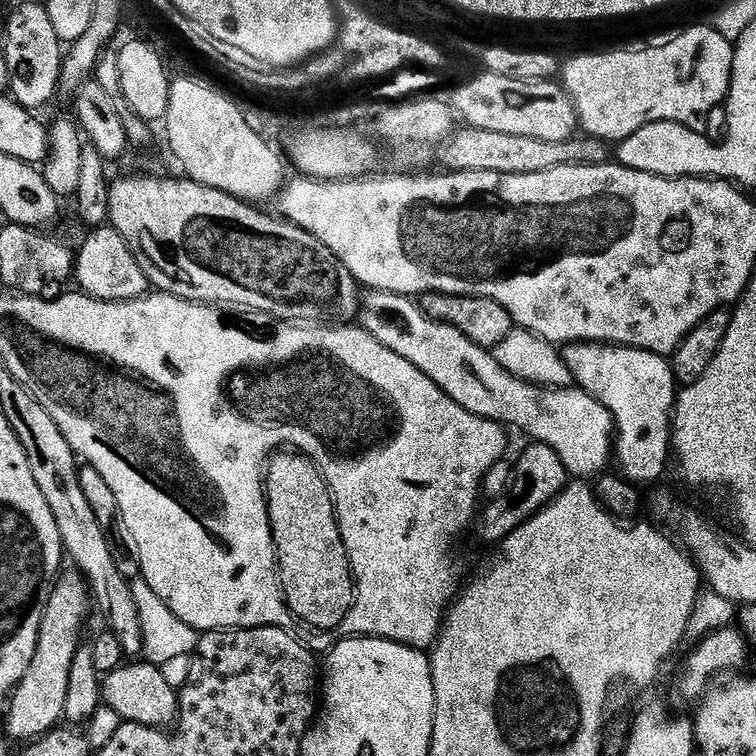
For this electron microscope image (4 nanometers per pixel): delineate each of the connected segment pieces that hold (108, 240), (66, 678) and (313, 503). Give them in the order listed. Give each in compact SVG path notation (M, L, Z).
M111 226L93 227L88 232L80 252L74 256L74 284L79 291L93 300L136 300L149 291L150 285L142 266L130 254L130 246Z
M76 570L65 571L50 594L46 614L42 614L34 662L30 662L30 670L26 670L20 685L6 704L9 741L35 742L49 735L53 731L52 727L64 720L66 690L70 690L70 666L74 666L74 654L82 647L80 631L84 628L88 608L90 612L87 579Z
M275 453L265 469L265 497L272 541L275 544L277 580L289 612L301 623L306 622L318 630L337 631L351 604L354 581L351 576L348 551L341 537L340 528L337 526L332 498L319 469L311 460L299 453Z

